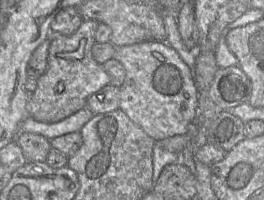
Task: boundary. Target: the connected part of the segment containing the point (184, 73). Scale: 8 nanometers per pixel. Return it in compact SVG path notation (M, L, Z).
M166 41L116 47L114 57L125 69L119 109L155 141L185 134L195 117L197 88L192 71Z

